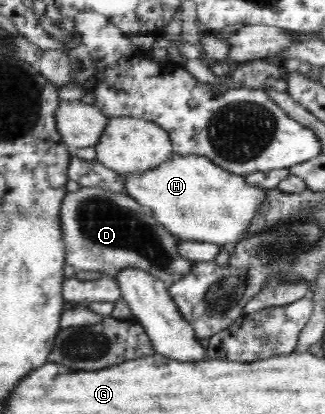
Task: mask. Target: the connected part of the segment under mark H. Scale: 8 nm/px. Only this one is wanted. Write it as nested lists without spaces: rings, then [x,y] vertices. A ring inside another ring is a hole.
[[[171,153],[171,157],[165,158],[159,165],[151,166],[147,170],[135,170],[127,174],[121,174],[126,194],[149,209],[155,219],[159,221],[167,231],[176,235],[177,239],[186,238],[187,241],[210,241],[218,246],[225,243],[243,241],[248,237],[249,223],[257,217],[263,201],[265,190],[246,183],[243,176],[229,173],[217,163],[210,160],[206,154],[179,154]]]

